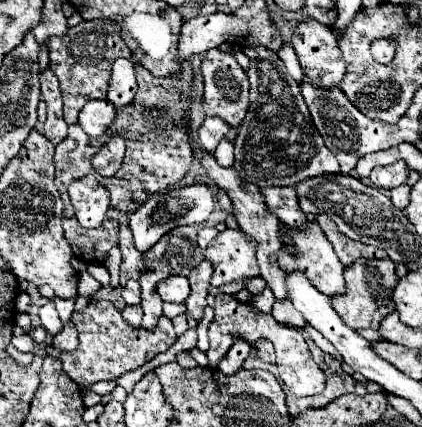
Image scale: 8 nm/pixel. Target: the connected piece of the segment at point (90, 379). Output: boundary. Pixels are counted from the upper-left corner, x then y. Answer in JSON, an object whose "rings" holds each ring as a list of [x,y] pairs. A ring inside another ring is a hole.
{"rings":[[[92,299],[86,311],[74,317],[74,323],[78,327],[78,337],[80,337],[78,349],[60,351],[54,345],[48,345],[46,353],[54,359],[60,359],[64,373],[78,385],[90,385],[96,381],[114,381],[122,373],[144,365],[158,353],[164,353],[176,341],[176,331],[168,317],[162,315],[154,331],[148,331],[144,327],[132,327],[126,323],[122,313],[110,301],[104,299],[102,301]]]}

